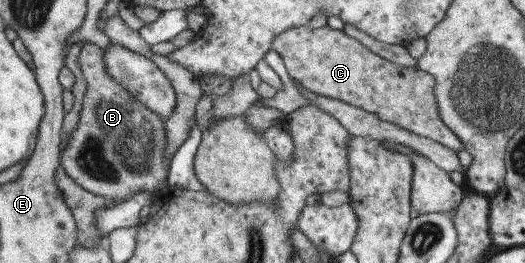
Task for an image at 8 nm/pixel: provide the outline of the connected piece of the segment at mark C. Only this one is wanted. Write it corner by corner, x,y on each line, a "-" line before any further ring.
305,25
291,30
287,29
275,39
272,48
283,57
292,78
314,93
360,108
377,116
379,120
442,144
453,152
463,148
462,142
455,136
455,133
451,132
451,129
447,128
447,125
440,119
434,95
434,78
421,71
419,67
400,67
391,64
391,61
367,50
358,40
346,35
343,31
331,29
329,26
312,29
309,25

